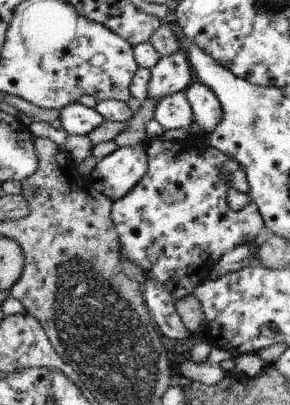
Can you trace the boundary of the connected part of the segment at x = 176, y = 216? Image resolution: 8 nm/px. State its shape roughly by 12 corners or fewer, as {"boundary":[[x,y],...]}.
{"boundary":[[207,140],[146,141],[113,202],[122,258],[174,300],[269,233]]}

